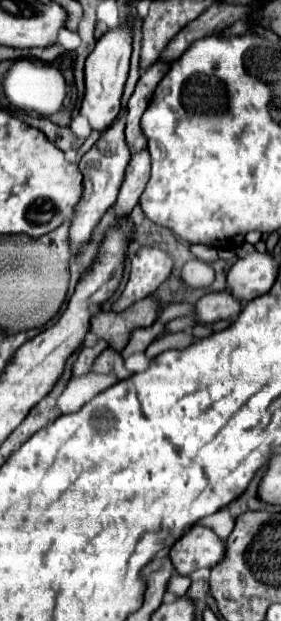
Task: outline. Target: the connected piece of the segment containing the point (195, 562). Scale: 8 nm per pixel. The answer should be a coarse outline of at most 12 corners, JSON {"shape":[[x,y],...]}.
{"shape":[[210,527],[190,531],[170,549],[180,575],[222,563],[226,543]]}

